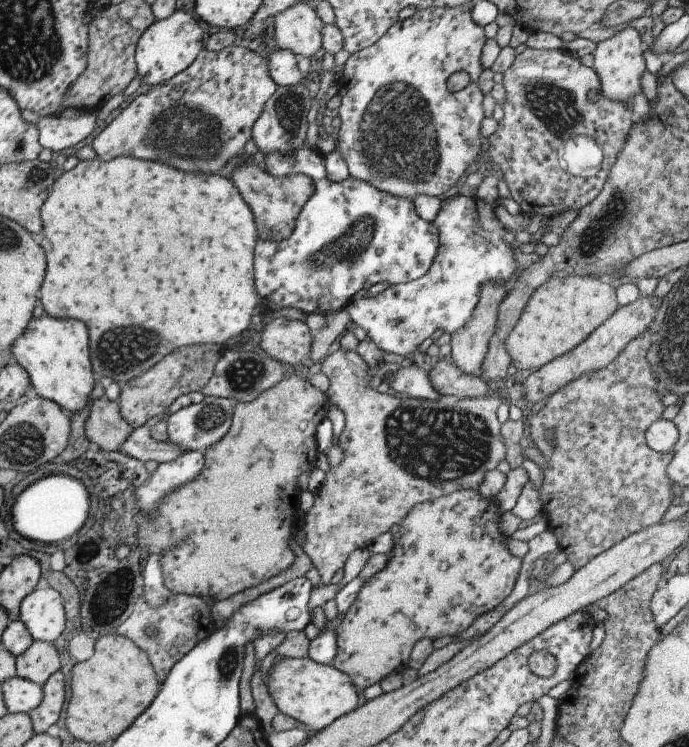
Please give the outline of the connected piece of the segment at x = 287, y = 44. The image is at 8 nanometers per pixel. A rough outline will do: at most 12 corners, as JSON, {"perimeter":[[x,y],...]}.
{"perimeter":[[306,1],[275,14],[280,49],[310,58],[324,24]]}

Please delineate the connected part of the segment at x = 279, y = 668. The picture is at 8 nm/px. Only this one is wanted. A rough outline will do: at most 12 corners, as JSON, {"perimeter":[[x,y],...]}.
{"perimeter":[[309,656],[266,679],[282,714],[321,731],[358,708],[350,677]]}

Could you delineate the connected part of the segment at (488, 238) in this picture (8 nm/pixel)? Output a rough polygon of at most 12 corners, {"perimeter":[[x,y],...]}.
{"perimeter":[[440,200],[426,274],[346,306],[407,357],[470,318],[515,252],[495,206]]}

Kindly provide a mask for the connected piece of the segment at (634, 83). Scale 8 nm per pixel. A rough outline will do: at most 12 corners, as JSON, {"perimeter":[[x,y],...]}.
{"perimeter":[[632,26],[597,42],[602,92],[624,102],[642,93],[645,44]]}

